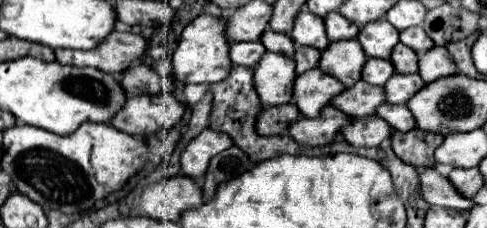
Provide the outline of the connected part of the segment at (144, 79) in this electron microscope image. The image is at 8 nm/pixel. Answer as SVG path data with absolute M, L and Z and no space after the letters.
M133 64L127 72L123 72L121 84L125 92L133 96L133 94L159 94L165 92L167 86L173 86L175 82L145 64Z

